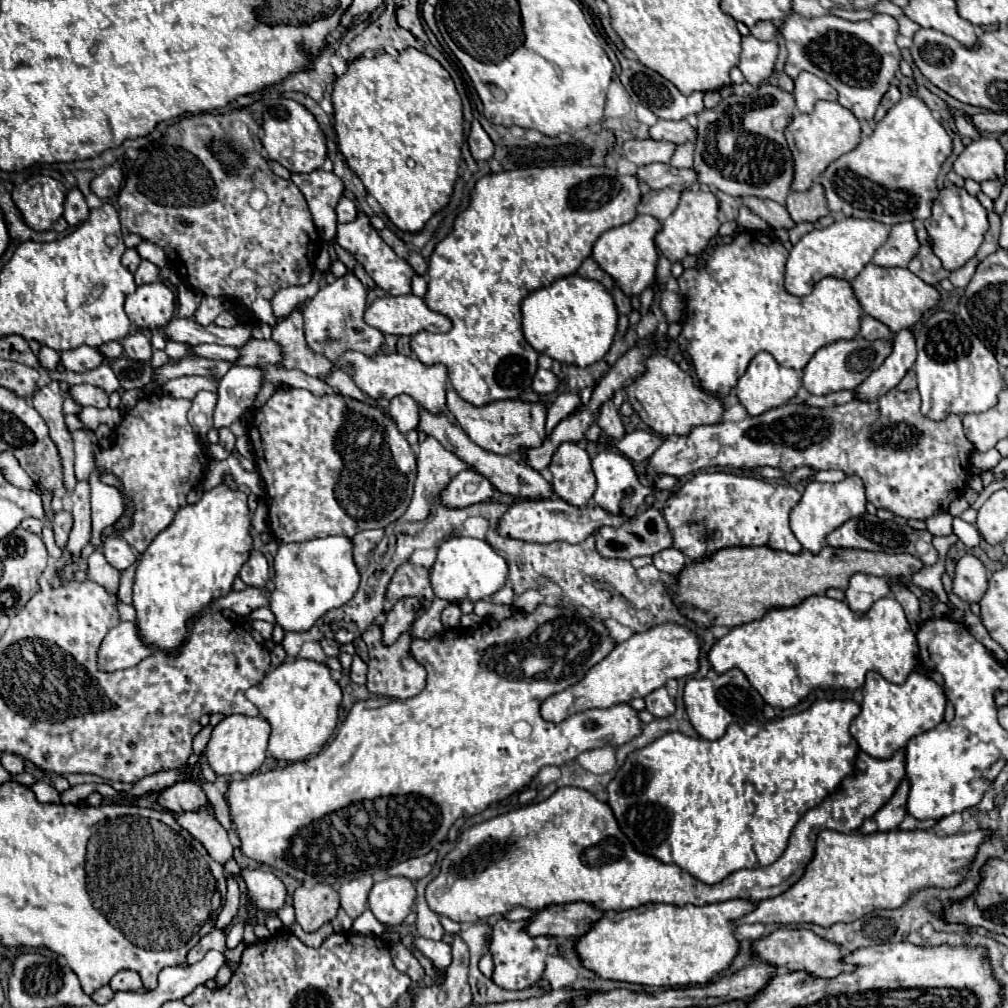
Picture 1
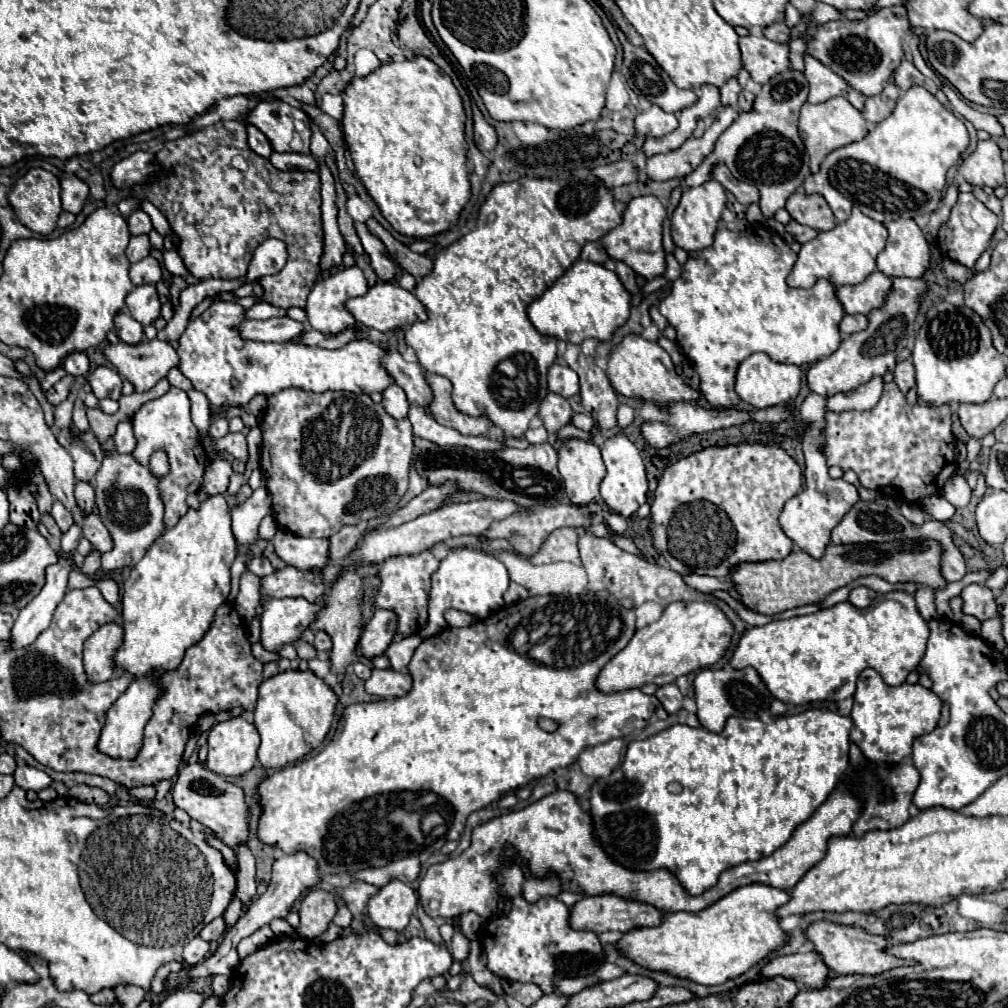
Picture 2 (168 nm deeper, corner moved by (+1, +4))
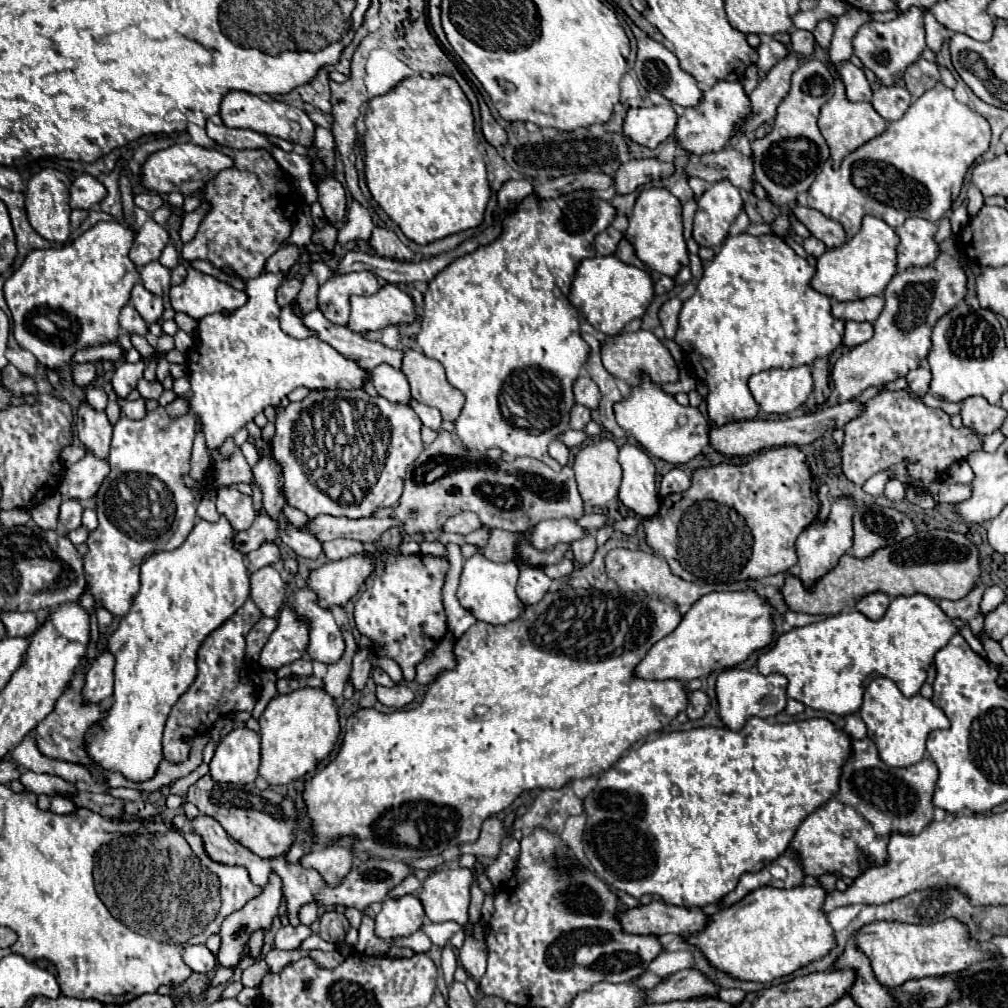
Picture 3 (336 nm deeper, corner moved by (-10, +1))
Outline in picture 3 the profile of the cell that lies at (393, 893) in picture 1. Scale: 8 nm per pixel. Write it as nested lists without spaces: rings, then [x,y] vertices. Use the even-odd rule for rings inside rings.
[[[417,896],[387,898],[381,912],[375,916],[375,932],[381,938],[399,938],[417,932],[423,924],[425,910]]]

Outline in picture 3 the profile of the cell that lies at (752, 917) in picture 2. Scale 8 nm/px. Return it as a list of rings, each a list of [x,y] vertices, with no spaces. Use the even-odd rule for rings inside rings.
[[[763,886],[755,892],[749,892],[737,904],[717,912],[711,916],[711,924],[703,928],[703,932],[691,934],[685,940],[699,948],[707,962],[717,968],[719,972],[735,978],[735,980],[749,980],[749,982],[771,982],[775,978],[787,976],[797,968],[825,956],[833,948],[833,930],[827,924],[825,912],[821,910],[825,900],[825,890],[821,886],[797,886],[791,890]]]

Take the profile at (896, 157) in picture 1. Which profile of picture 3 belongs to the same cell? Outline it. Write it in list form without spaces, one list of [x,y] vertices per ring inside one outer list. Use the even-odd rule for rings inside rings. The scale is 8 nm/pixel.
[[[937,82],[931,90],[927,90],[909,106],[903,118],[891,122],[881,136],[847,154],[837,170],[833,169],[833,161],[829,158],[823,164],[821,174],[809,188],[807,206],[841,222],[849,238],[859,232],[861,220],[867,214],[883,218],[891,228],[899,228],[907,218],[925,218],[937,222],[951,208],[955,186],[963,182],[967,168],[989,148],[989,140],[991,130],[987,120],[973,112],[969,106],[957,102],[953,98],[953,92],[943,82]]]

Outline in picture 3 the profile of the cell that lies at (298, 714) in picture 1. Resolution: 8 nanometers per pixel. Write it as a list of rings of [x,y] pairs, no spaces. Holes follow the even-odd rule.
[[[299,688],[291,694],[275,696],[267,704],[265,712],[261,714],[259,724],[261,724],[261,768],[259,768],[259,774],[265,778],[267,784],[289,784],[291,780],[297,780],[297,778],[305,776],[307,772],[315,770],[317,764],[331,754],[333,744],[341,730],[335,700],[331,696],[327,696],[327,692],[323,692],[323,688]]]

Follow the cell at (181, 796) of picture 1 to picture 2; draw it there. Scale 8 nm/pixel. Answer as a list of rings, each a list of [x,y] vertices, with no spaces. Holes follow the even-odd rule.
[[[188,763],[176,779],[176,785],[172,789],[176,807],[184,809],[192,819],[200,821],[208,829],[212,829],[228,847],[238,849],[240,845],[248,843],[248,827],[250,827],[250,815],[248,805],[244,797],[244,789],[238,787],[232,781],[226,781],[224,777],[212,773],[202,763]],[[196,783],[196,791],[194,791]]]

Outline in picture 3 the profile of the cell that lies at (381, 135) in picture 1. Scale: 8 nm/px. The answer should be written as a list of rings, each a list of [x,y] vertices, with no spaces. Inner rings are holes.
[[[409,76],[409,78],[405,78],[395,88],[391,88],[387,94],[375,96],[375,98],[369,100],[367,112],[365,112],[365,126],[367,126],[367,132],[363,136],[363,142],[365,142],[365,180],[367,180],[367,188],[369,188],[371,196],[375,198],[375,202],[387,212],[387,216],[401,228],[401,232],[409,240],[413,240],[417,244],[429,244],[429,242],[441,240],[449,234],[475,228],[483,222],[483,212],[485,212],[485,206],[487,206],[489,196],[491,196],[489,182],[487,182],[487,172],[485,172],[485,160],[483,160],[483,154],[479,152],[477,142],[475,142],[471,104],[469,104],[465,92],[459,88],[459,84],[451,76],[431,76],[431,78]]]

